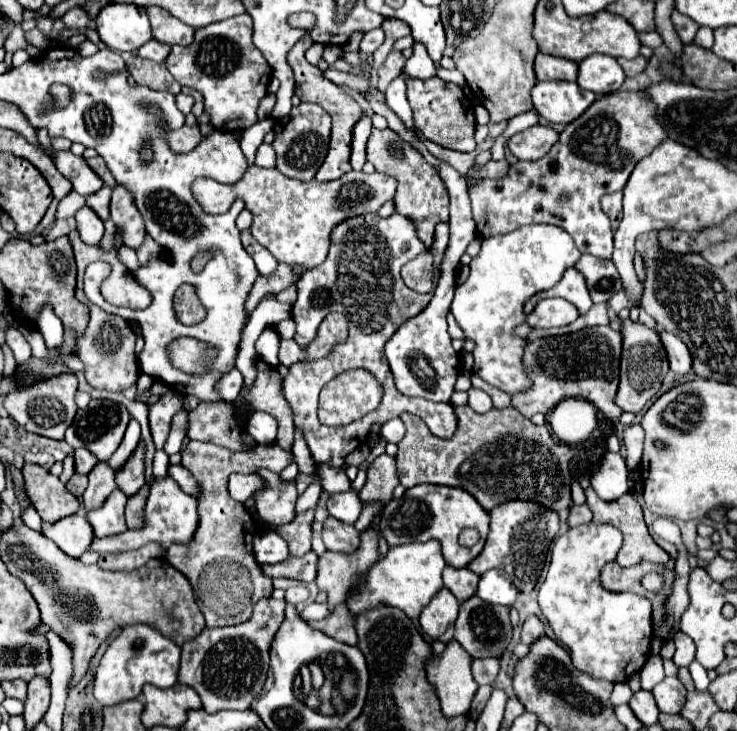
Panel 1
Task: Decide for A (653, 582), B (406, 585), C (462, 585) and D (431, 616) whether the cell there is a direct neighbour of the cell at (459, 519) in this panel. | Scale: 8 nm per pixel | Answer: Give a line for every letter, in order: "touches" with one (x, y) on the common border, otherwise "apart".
A: apart
B: touches (425, 541)
C: touches (456, 566)
D: apart

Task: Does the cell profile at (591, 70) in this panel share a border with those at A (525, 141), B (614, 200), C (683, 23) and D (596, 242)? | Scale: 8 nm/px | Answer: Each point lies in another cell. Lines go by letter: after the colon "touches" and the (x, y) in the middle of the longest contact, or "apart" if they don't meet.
A: apart
B: apart
C: apart
D: touches (607, 94)

